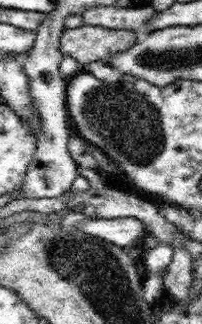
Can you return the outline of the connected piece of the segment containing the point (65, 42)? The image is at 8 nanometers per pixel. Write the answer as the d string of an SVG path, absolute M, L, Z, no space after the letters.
M80 26L68 29L61 36L61 49L66 59L77 61L82 65L89 65L95 61L109 62L119 54L131 51L140 38L130 29L109 29L101 26Z

